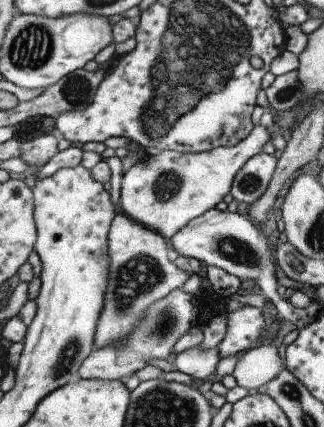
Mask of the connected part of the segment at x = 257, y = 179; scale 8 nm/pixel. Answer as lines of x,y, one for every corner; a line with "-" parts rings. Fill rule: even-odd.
263,151
251,156
234,175
230,196
244,204
254,202
266,190
276,161
272,155

